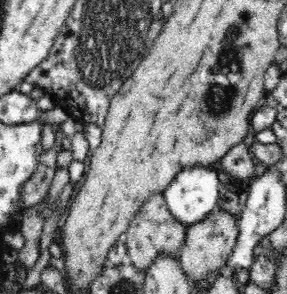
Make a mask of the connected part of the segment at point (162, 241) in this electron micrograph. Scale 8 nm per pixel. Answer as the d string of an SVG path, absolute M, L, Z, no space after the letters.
M158 191L152 192L147 201L140 205L137 212L134 213L124 233L124 240L131 263L138 270L144 271L160 252L168 252L168 254L178 257L179 247L183 244L185 235L185 225L172 215L166 205L163 192Z

